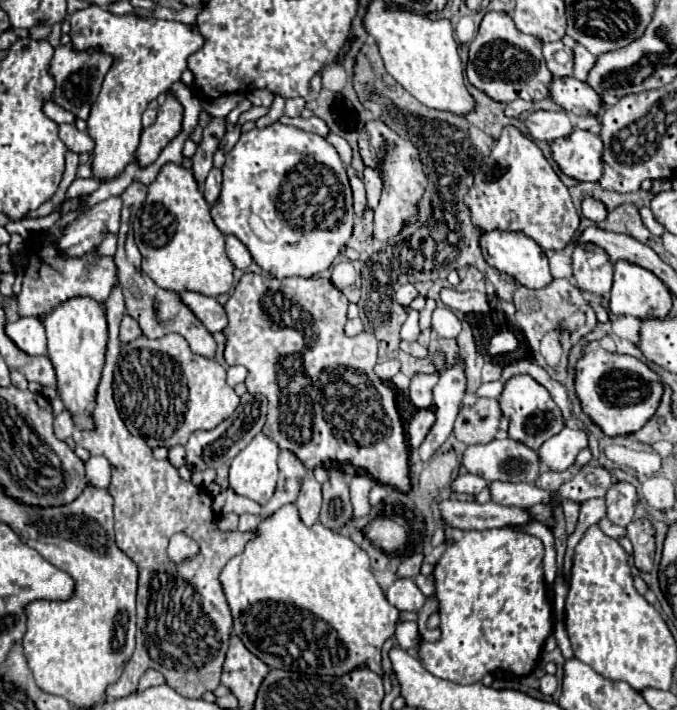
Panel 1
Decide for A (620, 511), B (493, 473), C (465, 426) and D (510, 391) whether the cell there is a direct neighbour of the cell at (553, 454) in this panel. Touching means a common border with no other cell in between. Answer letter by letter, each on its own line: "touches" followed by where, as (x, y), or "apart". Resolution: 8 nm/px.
A: apart
B: touches (539, 459)
C: apart
D: touches (551, 437)

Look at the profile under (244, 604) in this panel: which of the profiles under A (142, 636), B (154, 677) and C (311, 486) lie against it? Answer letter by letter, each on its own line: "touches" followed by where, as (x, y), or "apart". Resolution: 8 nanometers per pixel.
A: touches (221, 581)
B: apart
C: touches (301, 518)

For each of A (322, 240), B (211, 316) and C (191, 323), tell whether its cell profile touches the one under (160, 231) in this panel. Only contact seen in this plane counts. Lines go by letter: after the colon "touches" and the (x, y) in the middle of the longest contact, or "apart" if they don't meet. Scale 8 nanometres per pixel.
A: touches (214, 222)
B: touches (198, 292)
C: touches (140, 252)

